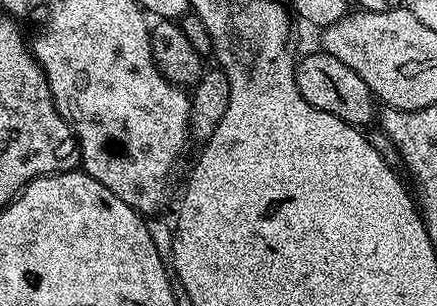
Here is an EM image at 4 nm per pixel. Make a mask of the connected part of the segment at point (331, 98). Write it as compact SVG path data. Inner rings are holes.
M319 50L313 55L302 56L295 67L295 81L307 105L315 105L315 109L323 109L323 113L331 113L358 129L368 128L368 123L372 119L374 122L378 114L379 103L374 99L367 81L363 81L359 73L347 69L339 57L331 57L326 51Z

